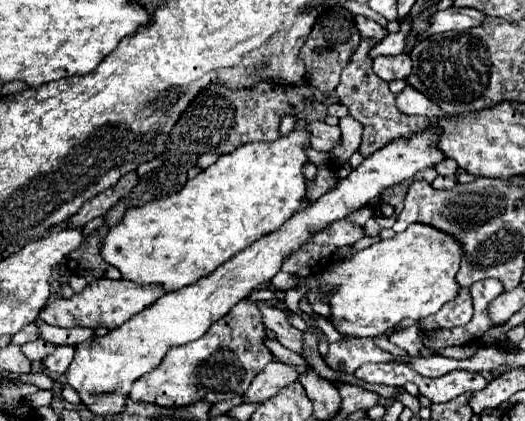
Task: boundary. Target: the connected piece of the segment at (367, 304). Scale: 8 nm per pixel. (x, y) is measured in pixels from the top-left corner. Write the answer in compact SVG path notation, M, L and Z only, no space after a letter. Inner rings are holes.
M411 224L405 232L395 234L391 240L381 240L365 250L355 252L349 258L339 262L331 262L319 276L319 288L329 296L329 320L341 336L379 336L389 332L397 322L411 318L421 320L425 316L435 314L445 302L457 296L455 274L461 262L461 244L457 240L445 236L445 232L437 232L437 228L429 228L427 224Z

